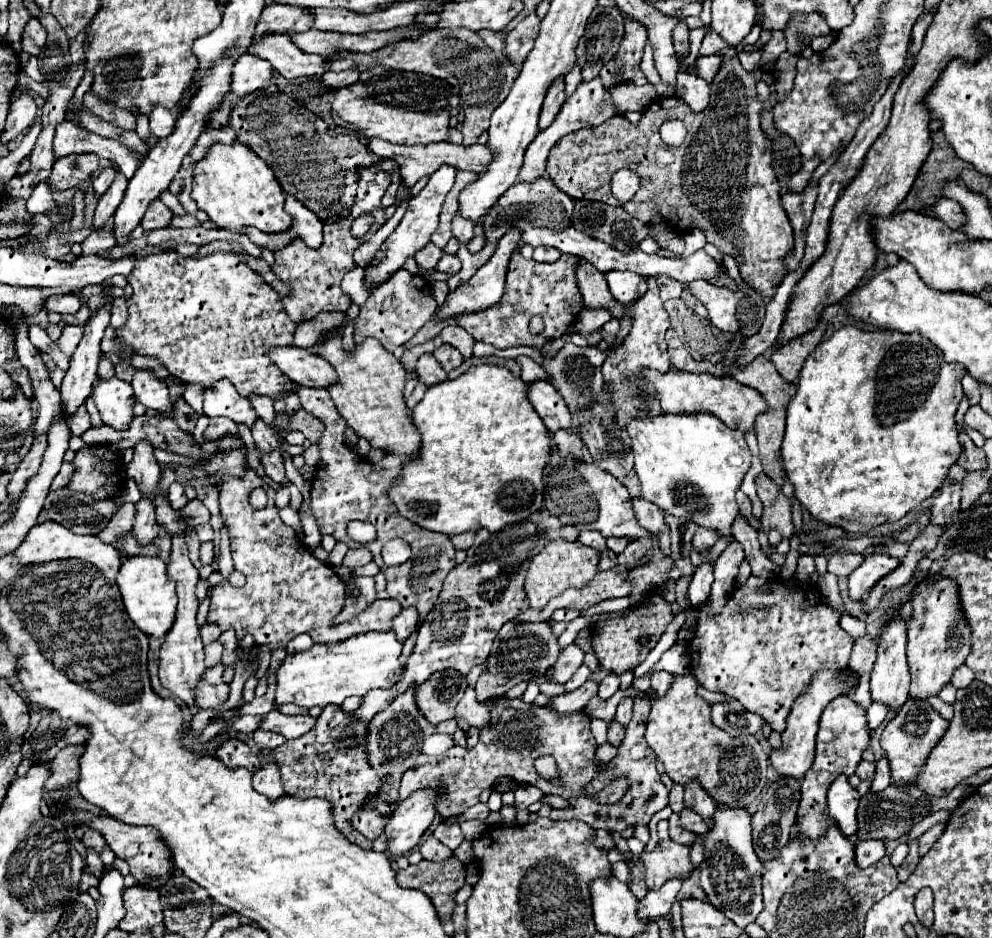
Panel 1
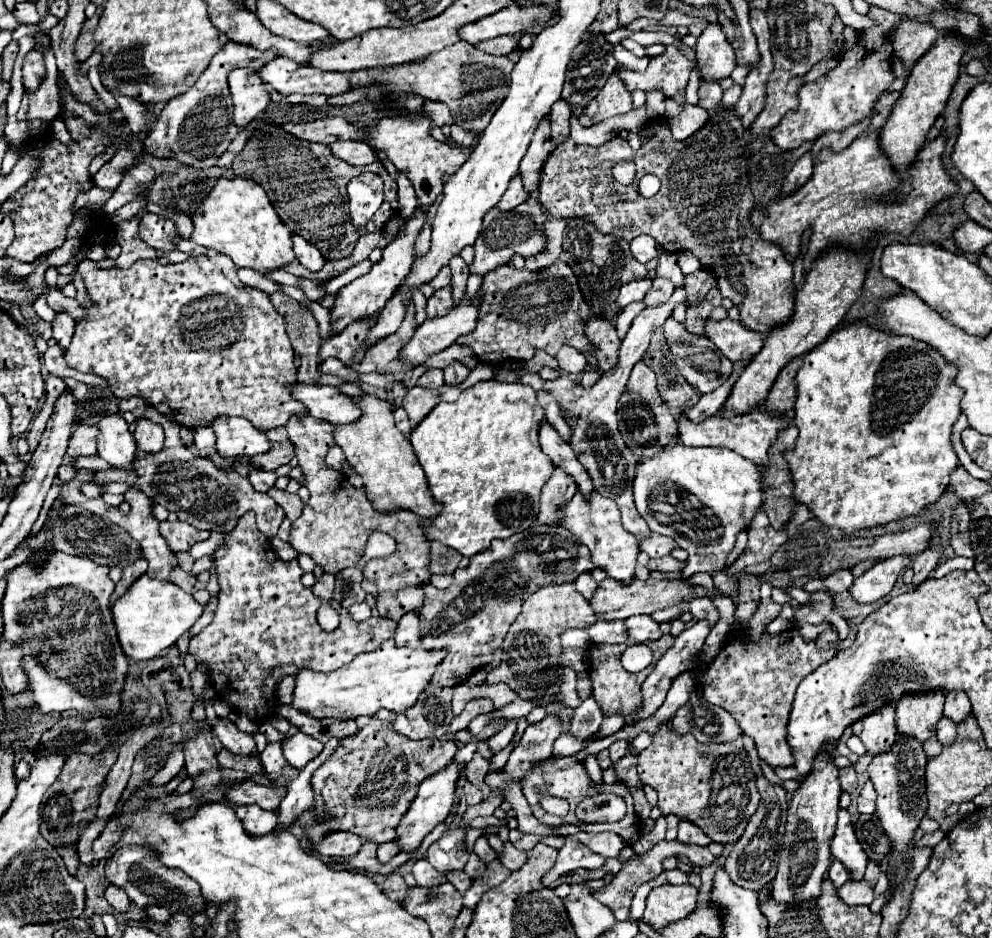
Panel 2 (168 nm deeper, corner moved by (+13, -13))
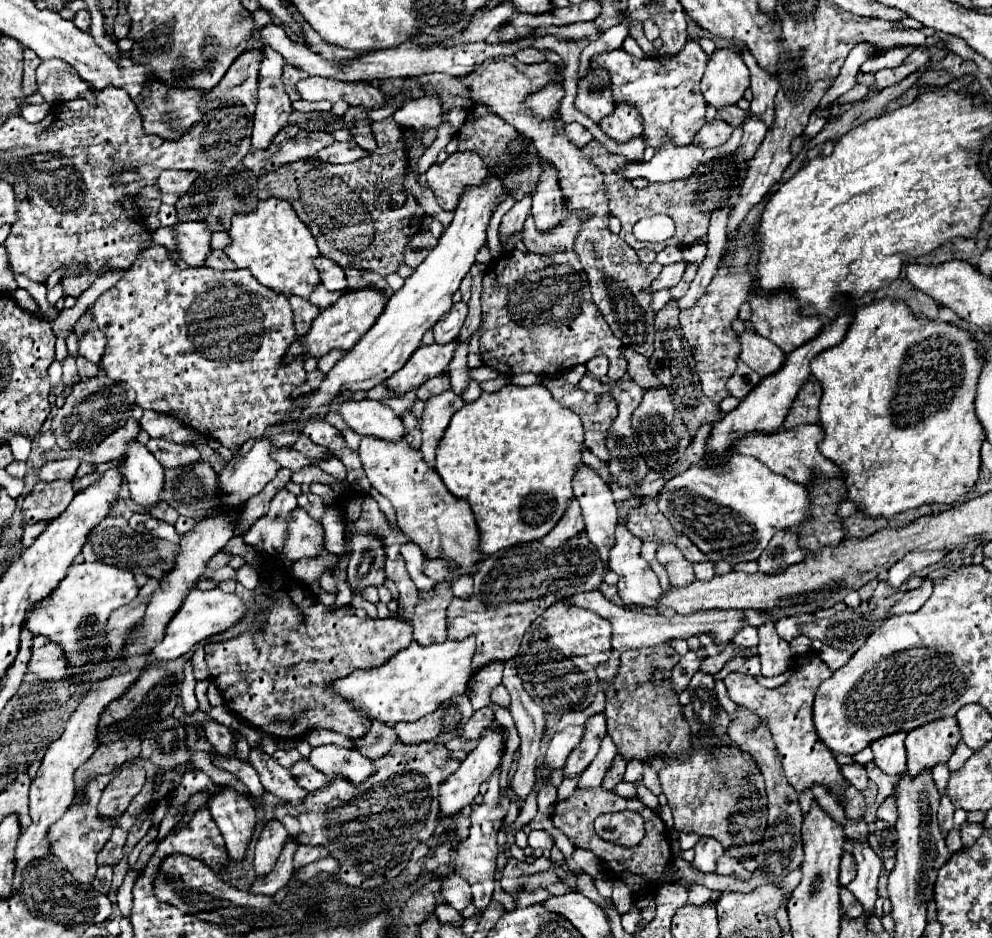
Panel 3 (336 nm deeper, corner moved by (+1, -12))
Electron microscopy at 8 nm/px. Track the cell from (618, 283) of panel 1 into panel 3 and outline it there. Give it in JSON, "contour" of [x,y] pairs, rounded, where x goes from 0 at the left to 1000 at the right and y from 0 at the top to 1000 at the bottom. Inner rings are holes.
{"contour":[[[683,278],[683,280],[671,283],[671,285],[665,289],[663,297],[657,302],[657,310],[665,310],[665,308],[675,308],[675,306],[679,306],[679,304],[688,297],[690,289],[692,289],[692,278]]]}

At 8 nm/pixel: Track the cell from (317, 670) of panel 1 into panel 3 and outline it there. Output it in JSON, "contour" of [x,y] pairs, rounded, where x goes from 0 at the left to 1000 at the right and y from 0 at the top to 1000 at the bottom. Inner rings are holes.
{"contour":[[[478,677],[466,683],[450,681],[431,690],[415,683],[413,690],[401,694],[389,709],[371,715],[357,715],[351,722],[341,724],[341,728],[337,726],[335,732],[355,752],[369,756],[377,769],[419,769],[425,762],[438,760],[450,745],[470,739],[472,726],[478,720],[478,690]]]}

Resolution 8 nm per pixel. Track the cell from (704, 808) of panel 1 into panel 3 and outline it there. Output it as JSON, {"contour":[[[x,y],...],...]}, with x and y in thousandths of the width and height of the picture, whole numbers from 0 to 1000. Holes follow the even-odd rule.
{"contour":[[[706,892],[700,907],[702,907],[702,914],[696,922],[700,926],[708,929],[708,931],[720,931],[722,929],[722,918],[730,912],[728,901],[722,894],[716,894],[716,892]]]}

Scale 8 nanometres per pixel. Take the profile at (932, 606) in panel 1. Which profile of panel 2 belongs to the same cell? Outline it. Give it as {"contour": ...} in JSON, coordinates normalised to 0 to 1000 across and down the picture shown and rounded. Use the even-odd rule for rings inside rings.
{"contour":[[[954,736],[946,738],[923,738],[913,740],[903,753],[903,774],[905,780],[923,785],[925,789],[935,789],[944,783],[944,770],[950,763]]]}

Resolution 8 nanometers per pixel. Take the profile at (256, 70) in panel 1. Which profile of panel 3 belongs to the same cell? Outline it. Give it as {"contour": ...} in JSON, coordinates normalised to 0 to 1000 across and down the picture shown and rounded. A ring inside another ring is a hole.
{"contour":[[[267,50],[266,62],[261,72],[260,84],[260,114],[258,114],[258,123],[256,123],[256,140],[254,140],[254,159],[268,159],[272,157],[274,148],[278,146],[278,142],[282,138],[286,138],[292,127],[294,120],[294,112],[290,106],[290,99],[286,95],[284,88],[284,76],[288,68],[285,61],[272,50]]]}

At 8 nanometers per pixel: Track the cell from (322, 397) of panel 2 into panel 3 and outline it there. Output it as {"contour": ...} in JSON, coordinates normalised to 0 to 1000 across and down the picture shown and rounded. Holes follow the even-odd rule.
{"contour":[[[349,428],[343,432],[343,442],[361,462],[389,470],[401,470],[409,464],[405,447],[383,428]]]}

